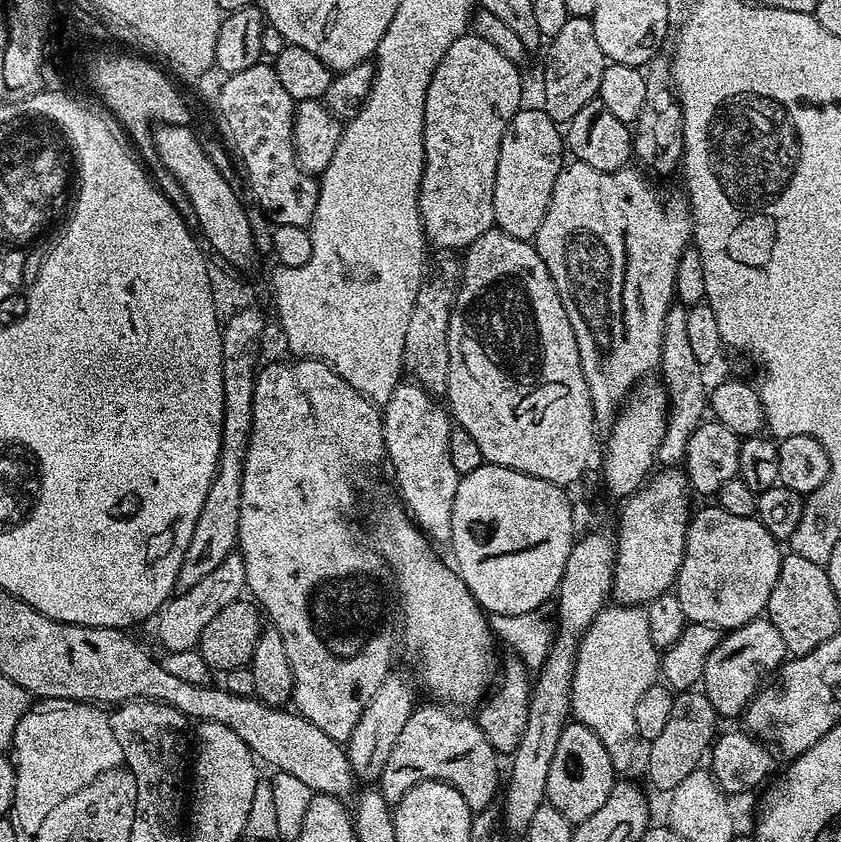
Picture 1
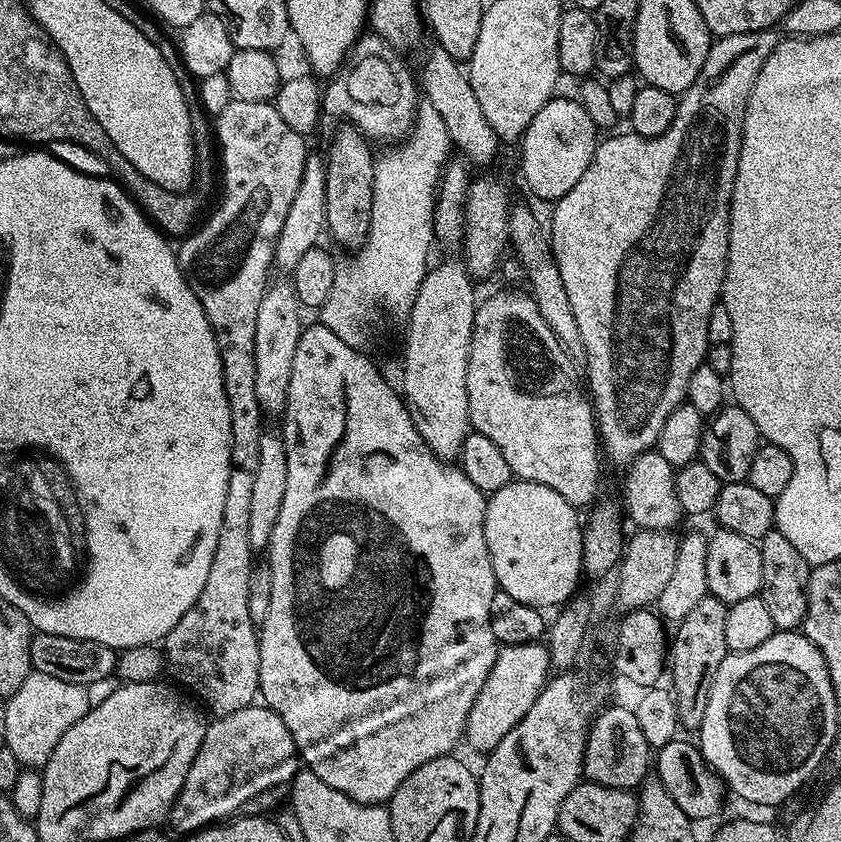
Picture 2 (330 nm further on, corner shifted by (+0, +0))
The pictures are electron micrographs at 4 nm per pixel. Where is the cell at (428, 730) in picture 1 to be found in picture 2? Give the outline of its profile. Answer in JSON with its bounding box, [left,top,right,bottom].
[464,642,553,754]

